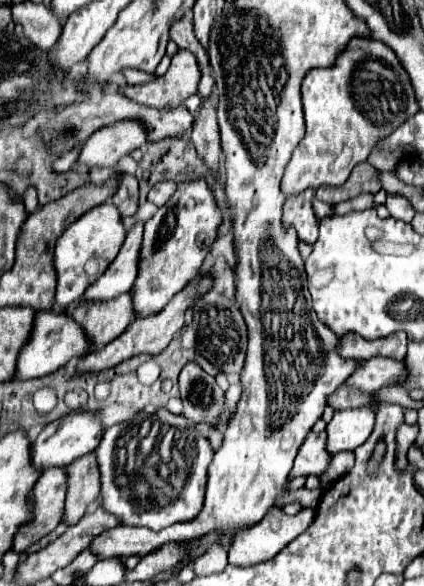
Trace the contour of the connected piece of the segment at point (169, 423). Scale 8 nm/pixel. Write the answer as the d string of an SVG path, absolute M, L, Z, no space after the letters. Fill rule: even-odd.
M159 408L153 414L147 414L145 410L137 412L133 420L115 424L111 428L105 428L99 446L95 448L99 472L101 472L101 508L105 512L111 512L121 520L125 526L145 526L149 530L161 530L165 526L171 526L175 522L187 522L193 520L201 508L203 508L203 492L207 486L207 466L213 460L213 450L209 446L209 440L191 424L185 416L175 416L167 408ZM157 440L165 440L163 454L165 458L161 460L159 450L155 448ZM159 464L161 470L165 470L165 478L159 476Z

